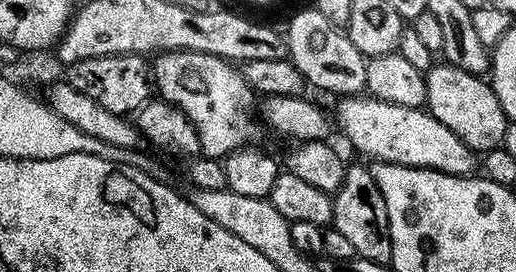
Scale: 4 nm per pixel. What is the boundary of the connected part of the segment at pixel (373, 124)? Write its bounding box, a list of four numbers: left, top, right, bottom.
[336,96,481,177]

